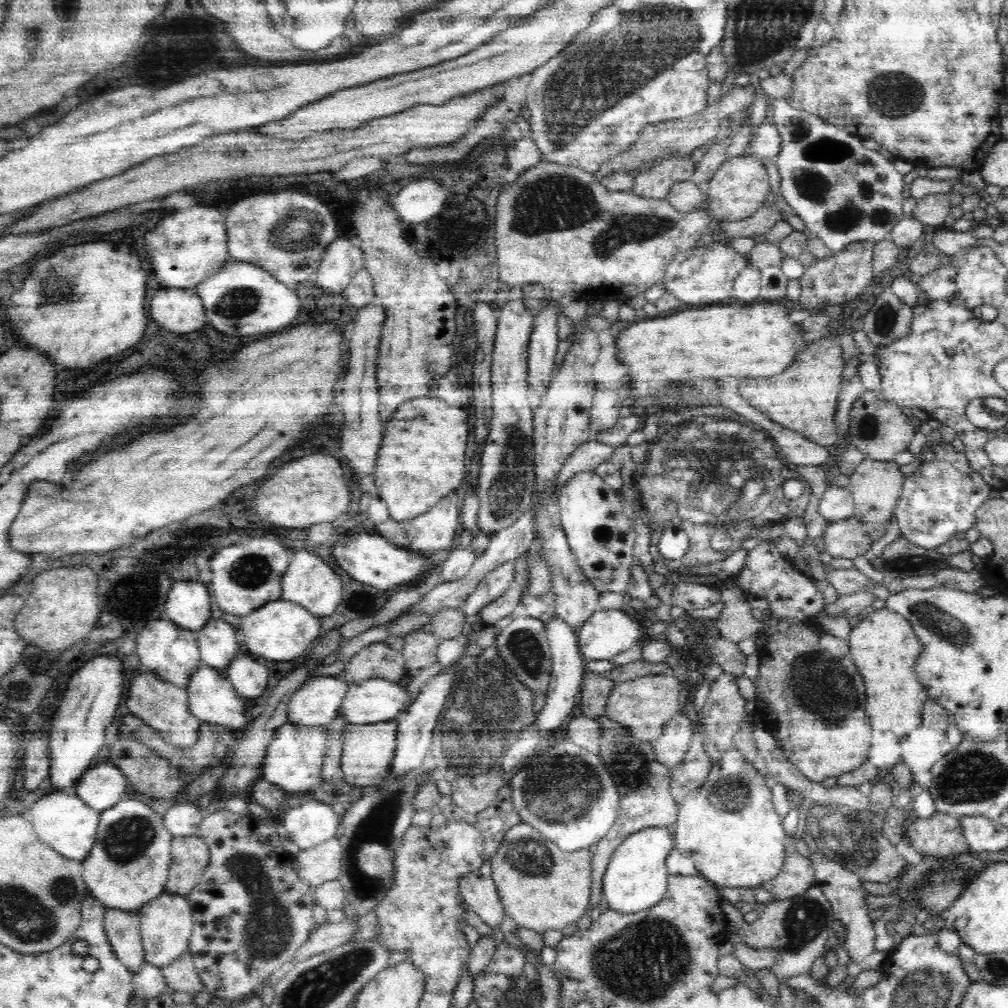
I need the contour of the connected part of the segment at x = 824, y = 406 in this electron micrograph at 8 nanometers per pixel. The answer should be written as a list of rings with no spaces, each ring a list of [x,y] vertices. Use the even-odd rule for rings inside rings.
[[[820,338],[808,344],[784,374],[772,378],[742,378],[740,390],[736,391],[774,422],[800,433],[804,438],[824,446],[836,444],[838,435],[834,428],[834,414],[842,386],[842,370],[845,369],[842,355],[842,346],[836,338]],[[782,408],[784,418],[774,418],[772,412],[782,412]]]

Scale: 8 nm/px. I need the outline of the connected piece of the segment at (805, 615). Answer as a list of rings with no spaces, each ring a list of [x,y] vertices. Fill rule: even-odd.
[[[753,542],[749,545],[747,559],[741,571],[733,577],[748,597],[762,597],[769,601],[770,616],[788,622],[807,621],[824,611],[823,591],[818,588],[814,576],[799,571],[784,558],[774,542]]]

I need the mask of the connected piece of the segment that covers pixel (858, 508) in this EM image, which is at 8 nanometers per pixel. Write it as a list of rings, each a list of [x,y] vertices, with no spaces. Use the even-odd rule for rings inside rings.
[[[866,455],[850,477],[848,488],[855,502],[853,516],[864,521],[872,532],[883,534],[902,495],[905,476],[900,465],[895,461],[877,461]]]

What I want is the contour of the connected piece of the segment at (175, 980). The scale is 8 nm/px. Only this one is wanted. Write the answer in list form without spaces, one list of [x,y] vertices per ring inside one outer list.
[[[183,954],[176,961],[161,967],[166,985],[173,991],[197,993],[204,989],[202,980],[195,969],[191,954]]]

